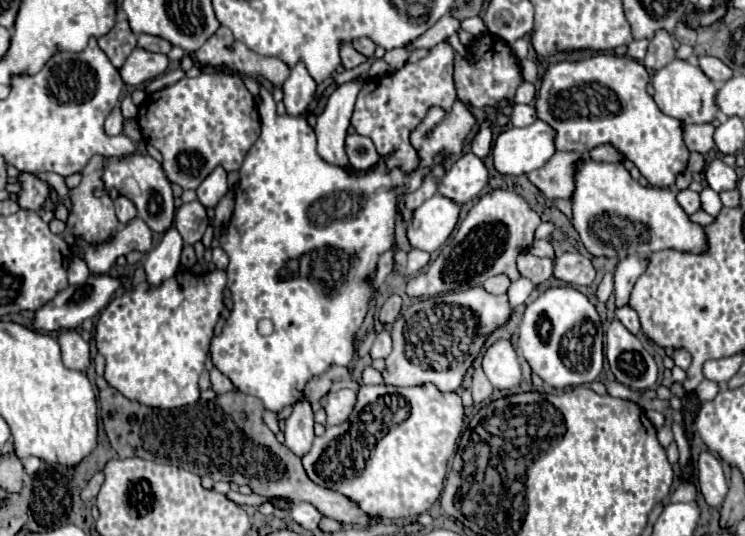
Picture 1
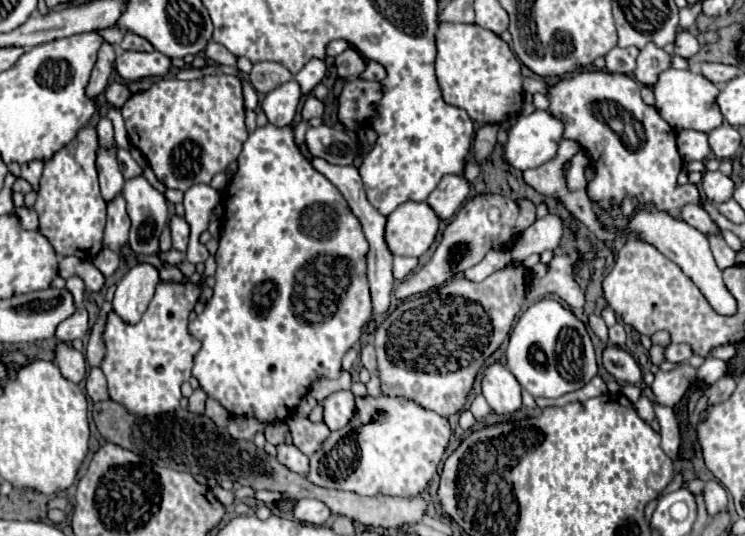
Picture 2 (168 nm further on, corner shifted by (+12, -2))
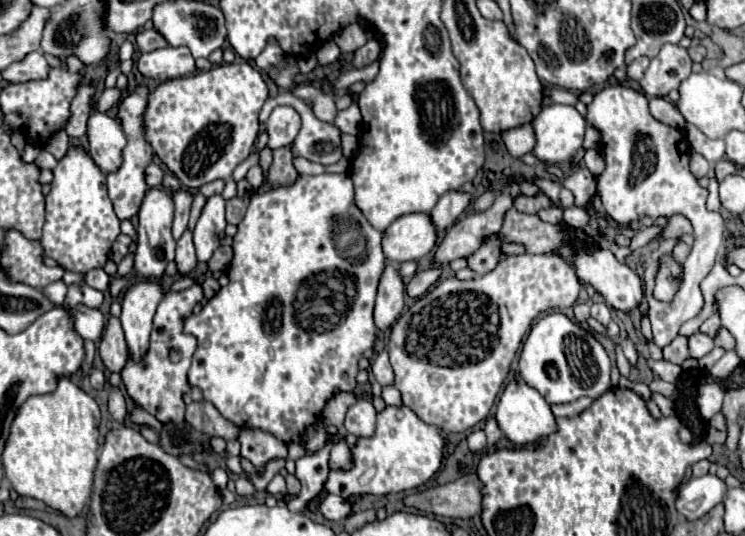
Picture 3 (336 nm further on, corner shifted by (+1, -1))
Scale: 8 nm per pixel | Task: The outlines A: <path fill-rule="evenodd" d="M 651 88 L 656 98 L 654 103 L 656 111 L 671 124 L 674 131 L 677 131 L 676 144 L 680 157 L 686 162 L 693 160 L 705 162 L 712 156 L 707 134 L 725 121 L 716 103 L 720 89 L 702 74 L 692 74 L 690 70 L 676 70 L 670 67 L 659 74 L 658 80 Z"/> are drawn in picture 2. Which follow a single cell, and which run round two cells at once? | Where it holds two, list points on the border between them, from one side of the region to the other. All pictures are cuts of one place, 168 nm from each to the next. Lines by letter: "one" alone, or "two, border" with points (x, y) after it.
A: two, border (677, 131), (688, 128), (703, 131), (706, 134)

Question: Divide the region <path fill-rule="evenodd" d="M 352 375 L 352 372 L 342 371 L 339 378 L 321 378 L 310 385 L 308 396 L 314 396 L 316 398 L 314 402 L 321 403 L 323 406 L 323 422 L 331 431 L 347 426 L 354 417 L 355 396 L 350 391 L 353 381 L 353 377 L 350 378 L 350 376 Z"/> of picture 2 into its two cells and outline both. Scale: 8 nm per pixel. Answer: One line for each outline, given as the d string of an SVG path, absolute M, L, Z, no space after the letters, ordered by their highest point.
M342 371L339 378L321 378L312 383L308 396L316 398L314 402L322 403L330 394L339 391L350 391L353 381L352 372Z
M339 391L330 394L324 401L323 422L331 431L347 426L354 417L355 396L351 391Z

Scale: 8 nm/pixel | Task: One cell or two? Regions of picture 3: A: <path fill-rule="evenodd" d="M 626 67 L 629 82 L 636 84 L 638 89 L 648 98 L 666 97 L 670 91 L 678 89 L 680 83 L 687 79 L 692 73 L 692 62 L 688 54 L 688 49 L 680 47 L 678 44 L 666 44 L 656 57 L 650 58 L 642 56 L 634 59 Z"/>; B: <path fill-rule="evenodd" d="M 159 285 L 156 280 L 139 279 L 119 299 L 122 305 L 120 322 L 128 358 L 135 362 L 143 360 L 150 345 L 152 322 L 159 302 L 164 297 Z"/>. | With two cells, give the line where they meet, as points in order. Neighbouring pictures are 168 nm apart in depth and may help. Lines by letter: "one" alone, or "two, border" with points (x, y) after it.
A: two, border (650, 58), (642, 76), (636, 83)
B: one

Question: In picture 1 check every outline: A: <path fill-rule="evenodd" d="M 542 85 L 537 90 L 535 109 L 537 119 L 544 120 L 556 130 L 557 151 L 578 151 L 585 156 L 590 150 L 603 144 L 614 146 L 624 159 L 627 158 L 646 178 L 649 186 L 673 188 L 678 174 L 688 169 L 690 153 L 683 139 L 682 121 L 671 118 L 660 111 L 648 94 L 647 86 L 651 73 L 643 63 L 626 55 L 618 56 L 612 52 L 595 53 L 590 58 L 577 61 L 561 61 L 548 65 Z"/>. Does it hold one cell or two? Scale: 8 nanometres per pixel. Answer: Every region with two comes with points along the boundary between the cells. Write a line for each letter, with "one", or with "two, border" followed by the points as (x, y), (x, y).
A: one

